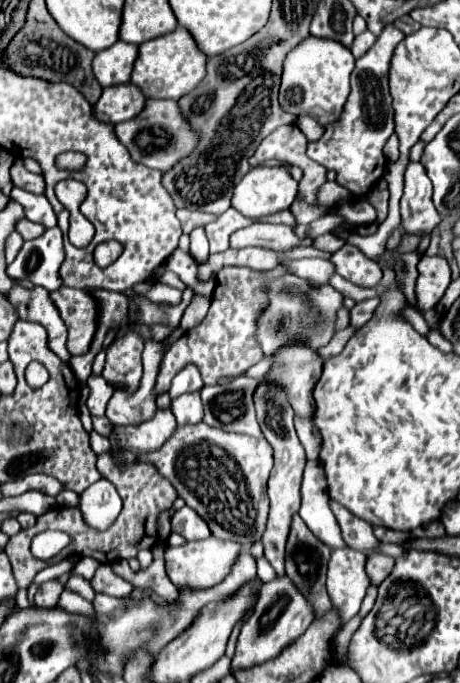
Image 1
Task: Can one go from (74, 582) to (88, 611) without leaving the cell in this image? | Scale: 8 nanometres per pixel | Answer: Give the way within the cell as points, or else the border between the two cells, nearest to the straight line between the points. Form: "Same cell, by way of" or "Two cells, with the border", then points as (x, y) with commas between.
Two cells, with the border (64, 587), (69, 591), (73, 591), (73, 593), (77, 593), (77, 595), (80, 595), (81, 597), (83, 597), (83, 599), (92, 602)

